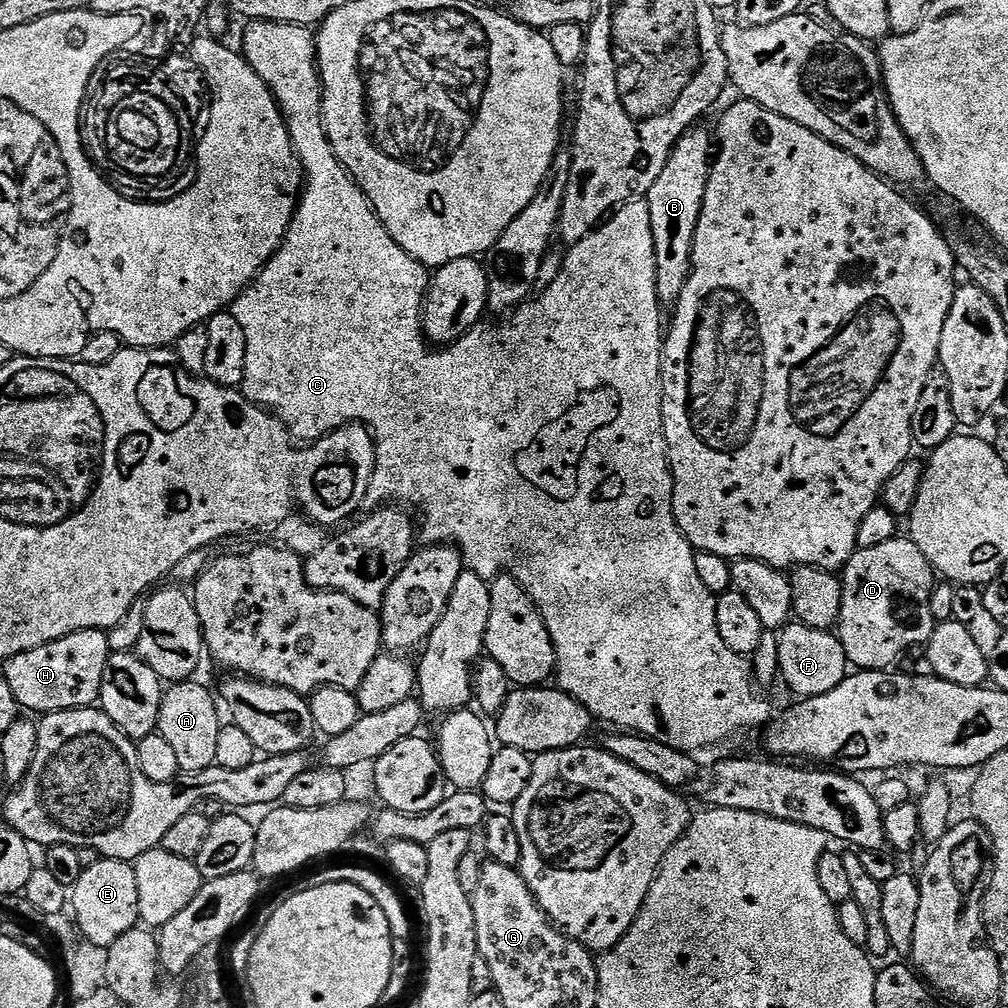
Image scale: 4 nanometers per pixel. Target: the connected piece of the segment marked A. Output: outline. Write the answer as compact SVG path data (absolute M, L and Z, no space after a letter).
M196 682L173 683L161 698L158 735L166 738L178 758L181 773L191 774L213 767L218 754L218 734L222 727L216 700L208 688Z

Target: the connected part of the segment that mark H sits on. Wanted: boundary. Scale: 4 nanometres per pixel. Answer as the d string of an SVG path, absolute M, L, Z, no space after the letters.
M91 628L71 632L66 638L55 640L46 646L38 646L38 650L14 654L10 659L3 661L2 669L10 691L21 709L29 708L32 712L40 712L39 714L65 712L75 708L90 708L99 701L109 655L108 632L102 628Z

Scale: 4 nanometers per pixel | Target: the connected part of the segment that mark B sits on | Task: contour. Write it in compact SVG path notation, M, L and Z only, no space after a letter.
M689 130L681 136L680 141L672 147L670 158L666 162L666 170L658 174L658 182L647 194L648 209L650 210L650 226L654 230L654 254L656 255L656 289L661 305L675 306L680 296L686 290L686 282L692 273L692 247L694 234L698 230L700 211L706 198L708 176L714 163L714 140L704 132Z

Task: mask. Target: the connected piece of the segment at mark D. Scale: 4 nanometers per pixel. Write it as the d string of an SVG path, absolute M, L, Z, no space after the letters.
M911 538L882 542L882 546L874 546L870 550L859 549L848 559L842 569L844 589L838 635L853 669L888 670L907 648L915 644L927 645L938 623L938 617L932 613L932 576L934 569L931 562Z

